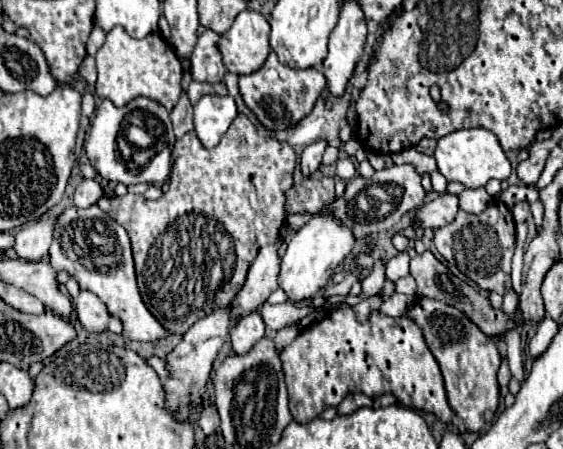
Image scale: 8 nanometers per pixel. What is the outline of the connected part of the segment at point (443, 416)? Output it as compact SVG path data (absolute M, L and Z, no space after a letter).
M351 307L329 311L323 319L309 325L305 331L297 335L297 339L283 349L281 353L285 383L289 389L289 409L299 423L307 423L323 413L325 407L337 407L345 395L349 393L365 393L369 397L379 397L383 393L393 393L397 401L411 409L421 409L427 413L433 413L443 423L451 423L453 411L447 403L443 377L439 371L439 365L425 345L423 333L413 321L393 319L387 315L381 315L379 311L373 311L365 323L359 323L355 317L355 311Z

